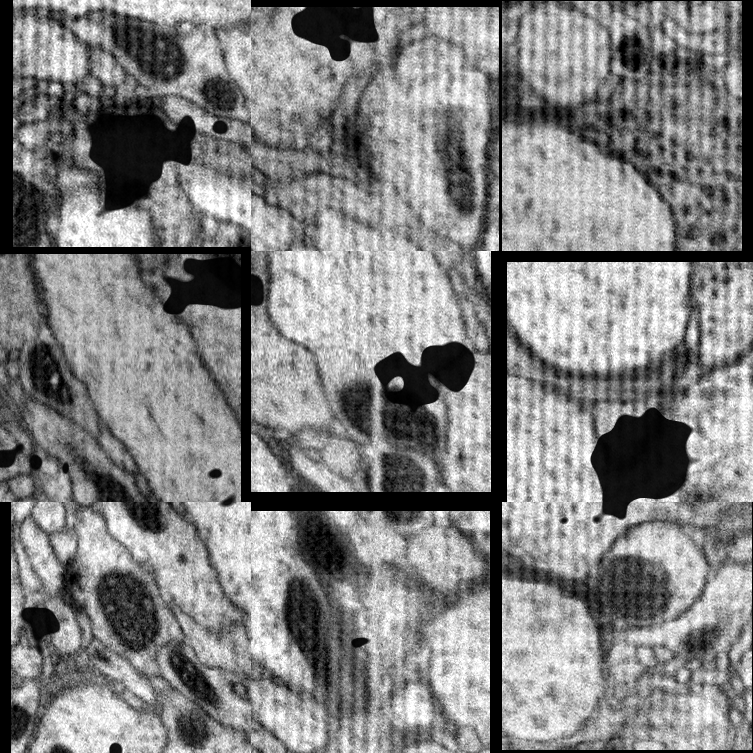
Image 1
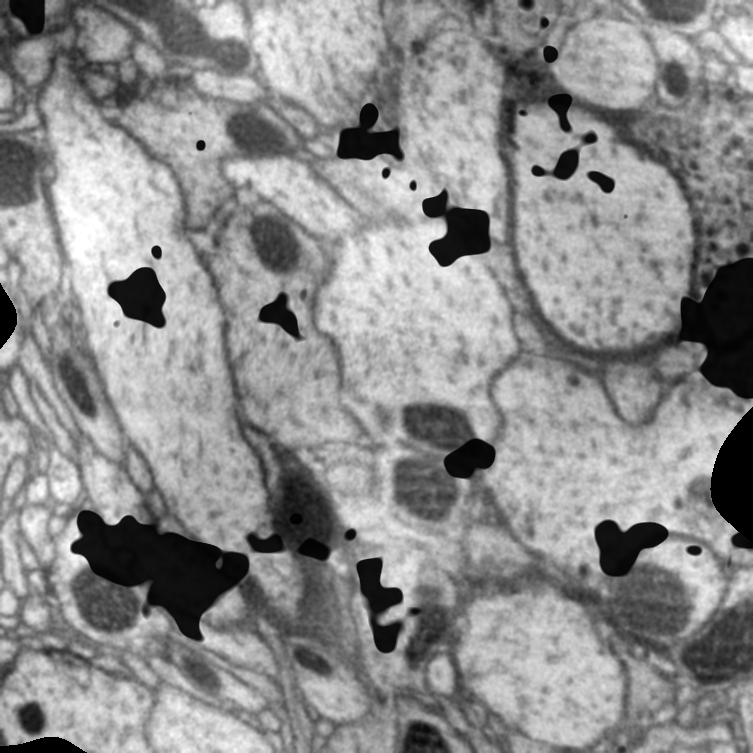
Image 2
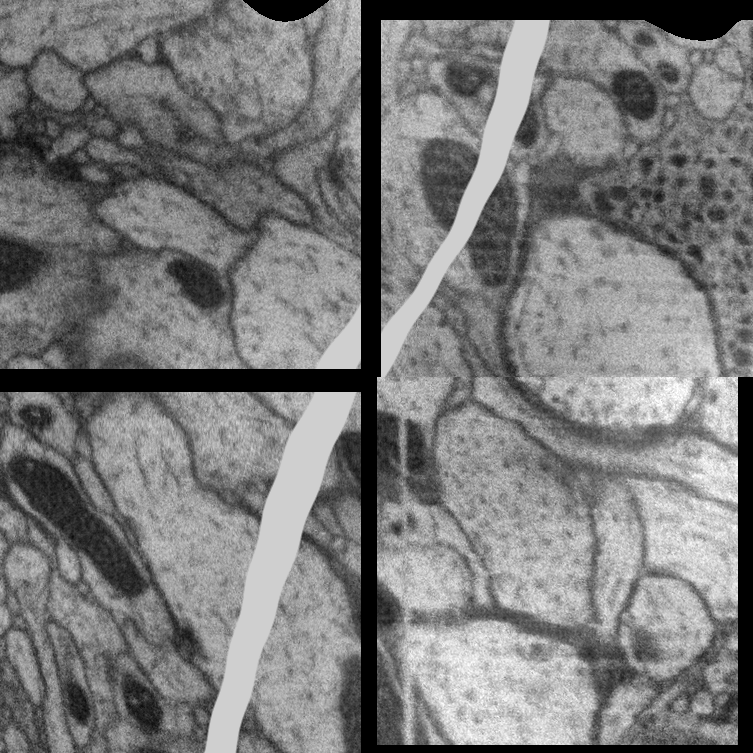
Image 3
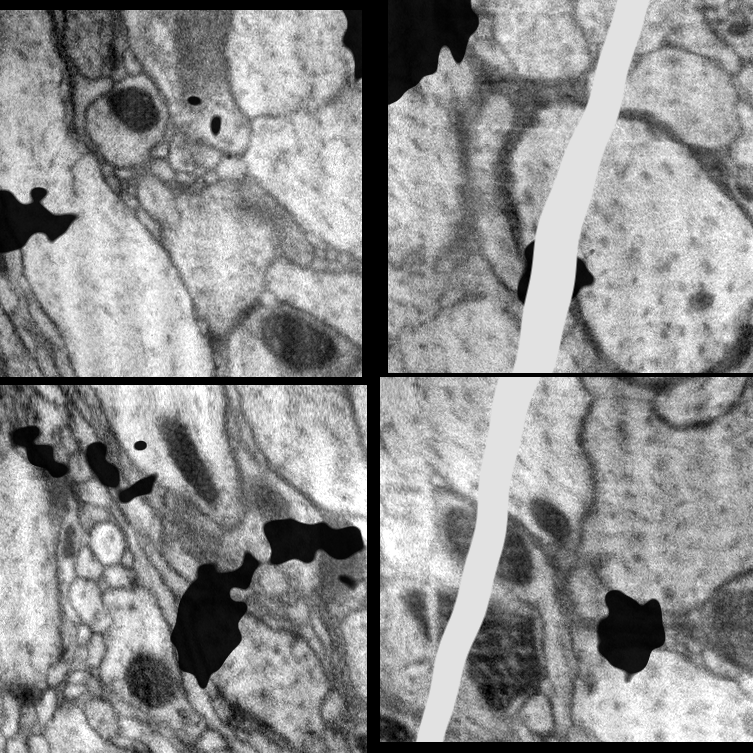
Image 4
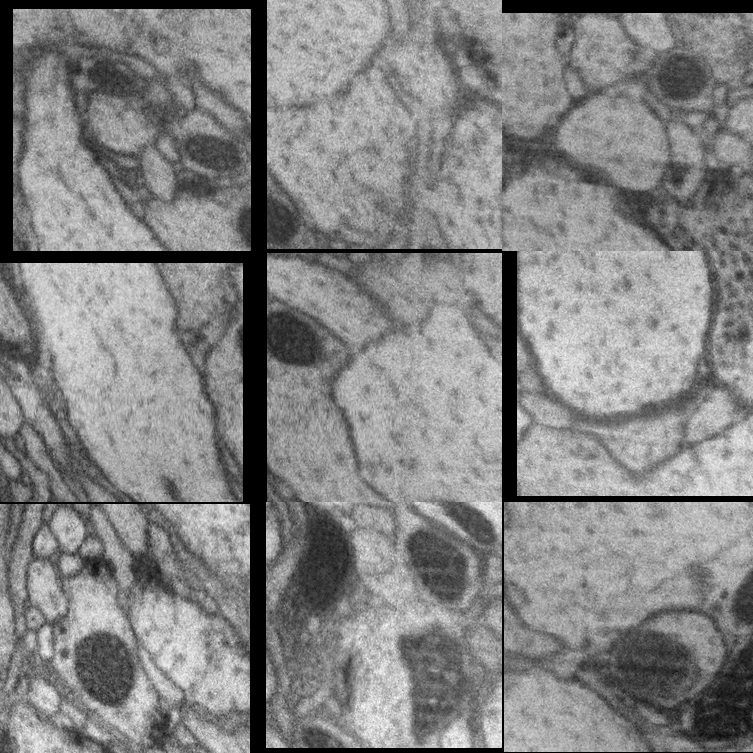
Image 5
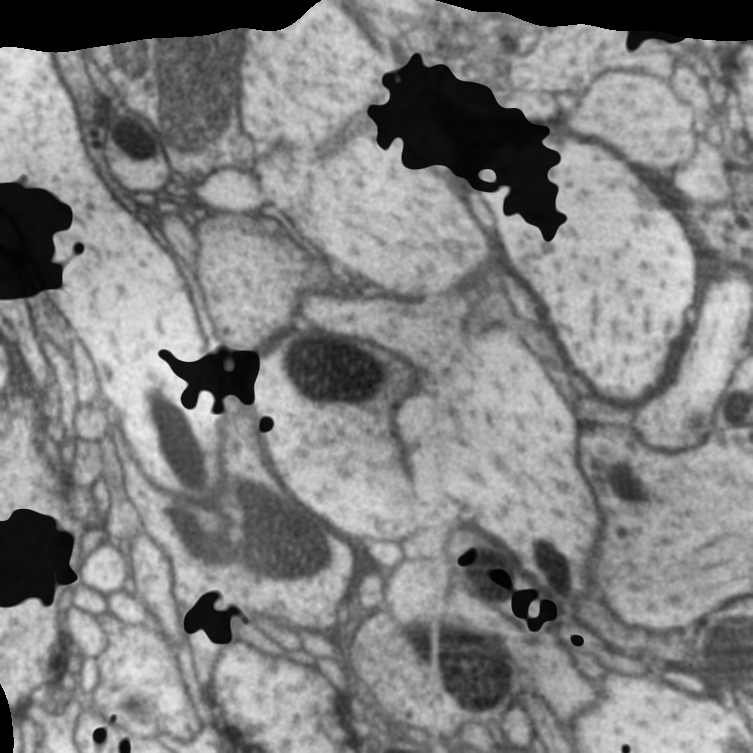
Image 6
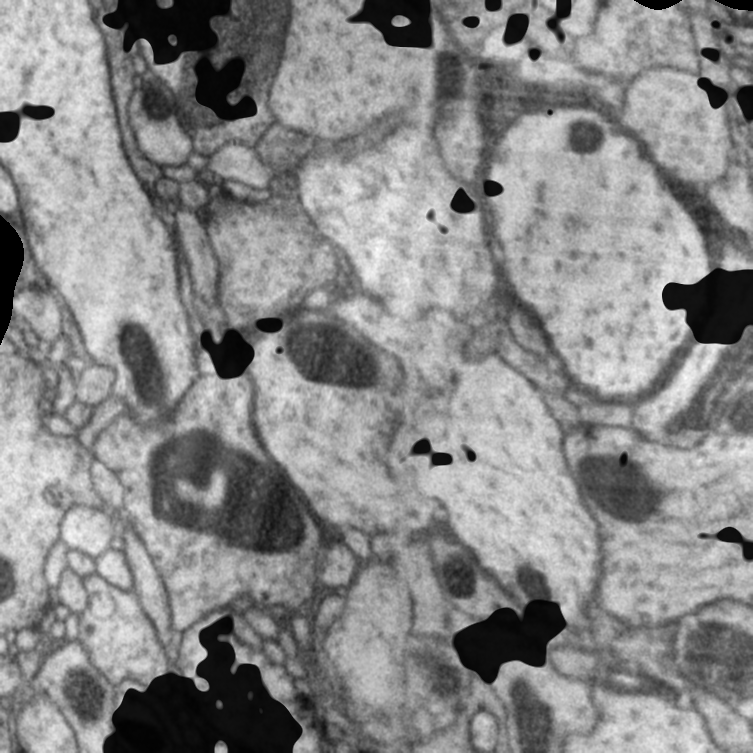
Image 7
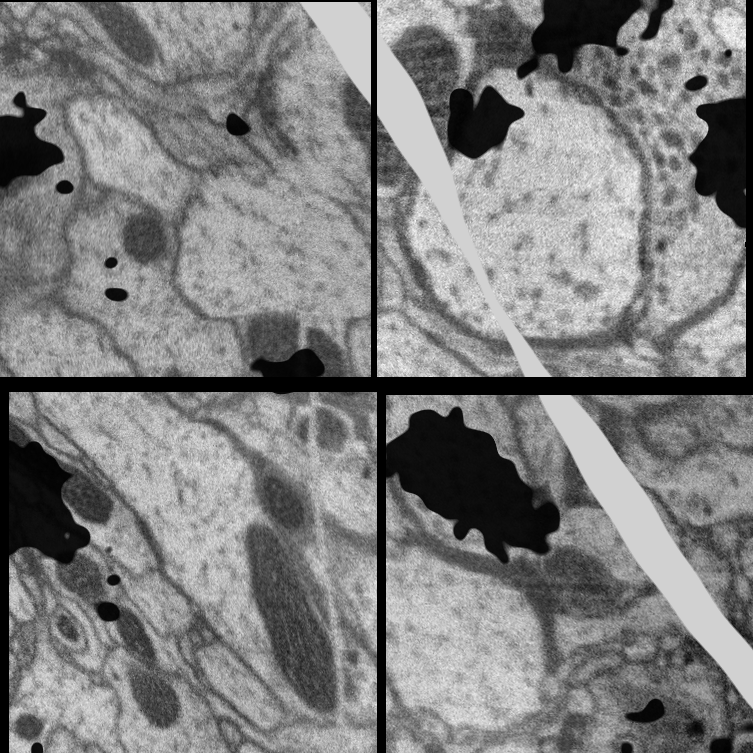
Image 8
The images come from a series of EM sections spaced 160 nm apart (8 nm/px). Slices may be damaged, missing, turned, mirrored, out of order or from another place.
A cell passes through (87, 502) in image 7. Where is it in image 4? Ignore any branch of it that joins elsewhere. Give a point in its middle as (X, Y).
(12, 562)

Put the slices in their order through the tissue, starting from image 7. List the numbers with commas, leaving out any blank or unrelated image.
7, 6, 4, 5, 2, 1, 8, 3

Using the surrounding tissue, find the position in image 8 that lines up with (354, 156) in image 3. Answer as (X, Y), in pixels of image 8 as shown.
(283, 95)

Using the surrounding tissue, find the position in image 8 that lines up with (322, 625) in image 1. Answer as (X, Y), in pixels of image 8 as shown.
(278, 588)

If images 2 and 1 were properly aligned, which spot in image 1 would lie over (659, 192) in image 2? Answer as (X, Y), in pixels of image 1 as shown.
(633, 191)

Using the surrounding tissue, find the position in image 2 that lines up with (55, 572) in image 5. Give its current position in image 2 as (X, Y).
(52, 526)

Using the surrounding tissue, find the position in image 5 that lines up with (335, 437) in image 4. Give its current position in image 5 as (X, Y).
(337, 450)

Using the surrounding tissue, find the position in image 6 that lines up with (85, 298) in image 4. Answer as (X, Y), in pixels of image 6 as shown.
(107, 308)

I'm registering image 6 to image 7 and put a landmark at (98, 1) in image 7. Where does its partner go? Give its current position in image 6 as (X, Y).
(64, 62)

